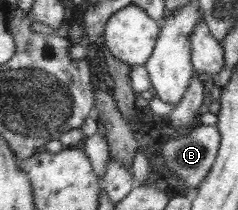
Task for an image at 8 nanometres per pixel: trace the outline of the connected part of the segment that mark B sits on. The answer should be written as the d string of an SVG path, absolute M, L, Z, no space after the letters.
M199 124L195 128L175 136L175 138L169 138L166 143L162 143L161 146L161 156L163 157L163 162L167 165L168 170L173 171L177 177L182 178L186 185L191 188L199 187L201 181L205 180L208 176L209 170L213 167L215 163L218 150L220 145L220 133L217 126L204 126Z

